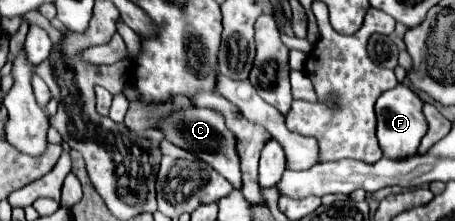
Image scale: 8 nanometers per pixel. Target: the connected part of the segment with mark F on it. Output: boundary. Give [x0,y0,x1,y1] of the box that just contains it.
[376,84,428,160]

